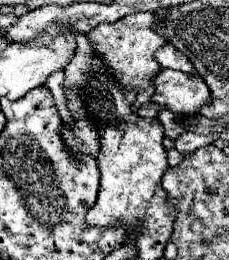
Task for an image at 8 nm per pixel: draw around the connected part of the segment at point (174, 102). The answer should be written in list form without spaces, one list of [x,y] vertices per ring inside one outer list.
[[[162,68],[162,72],[158,72],[158,76],[154,78],[154,96],[152,102],[166,106],[168,110],[172,110],[174,114],[180,116],[190,116],[190,114],[198,114],[198,110],[208,104],[208,86],[206,82],[198,76],[198,74],[186,74],[180,70],[170,70],[170,68]]]

